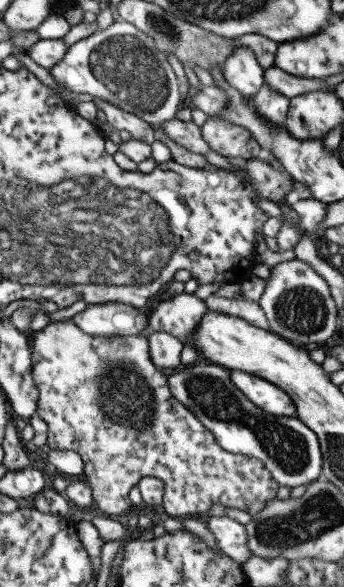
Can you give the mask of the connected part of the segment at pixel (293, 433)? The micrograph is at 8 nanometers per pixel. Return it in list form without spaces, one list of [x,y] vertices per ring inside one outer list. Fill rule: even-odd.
[[[193,363],[167,379],[177,401],[196,414],[225,450],[260,459],[281,487],[308,485],[322,477],[323,454],[316,433],[296,417],[267,413],[231,382],[229,370],[213,363]]]

